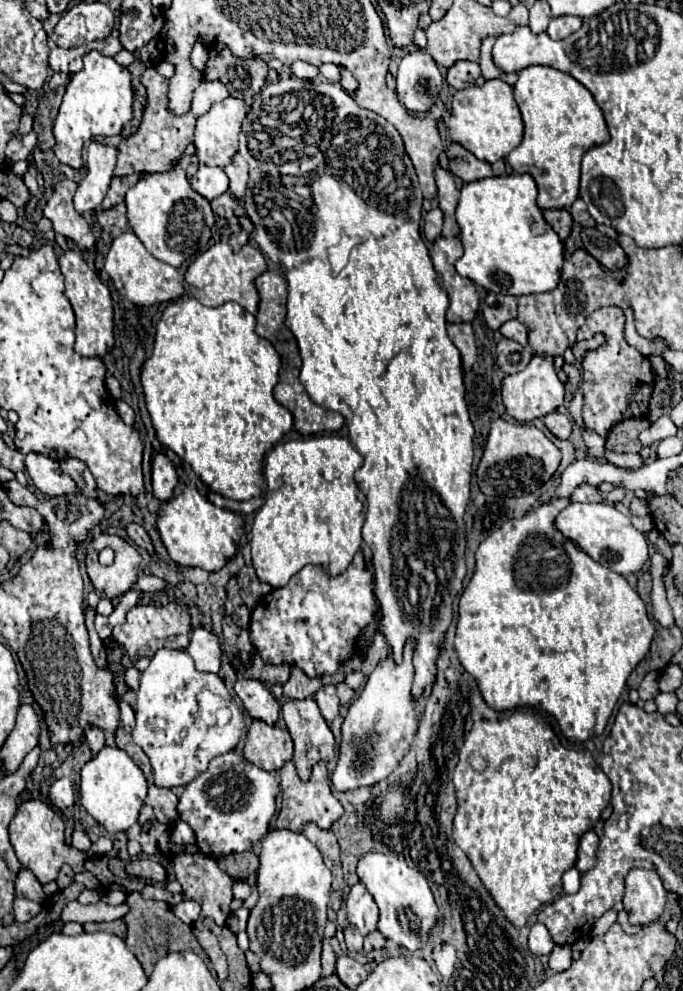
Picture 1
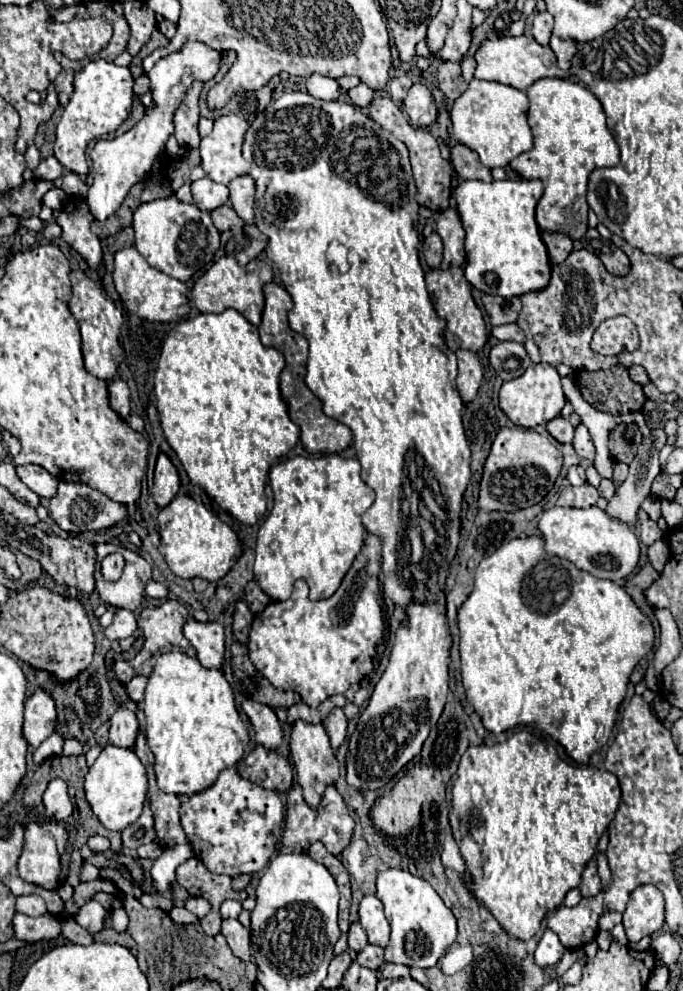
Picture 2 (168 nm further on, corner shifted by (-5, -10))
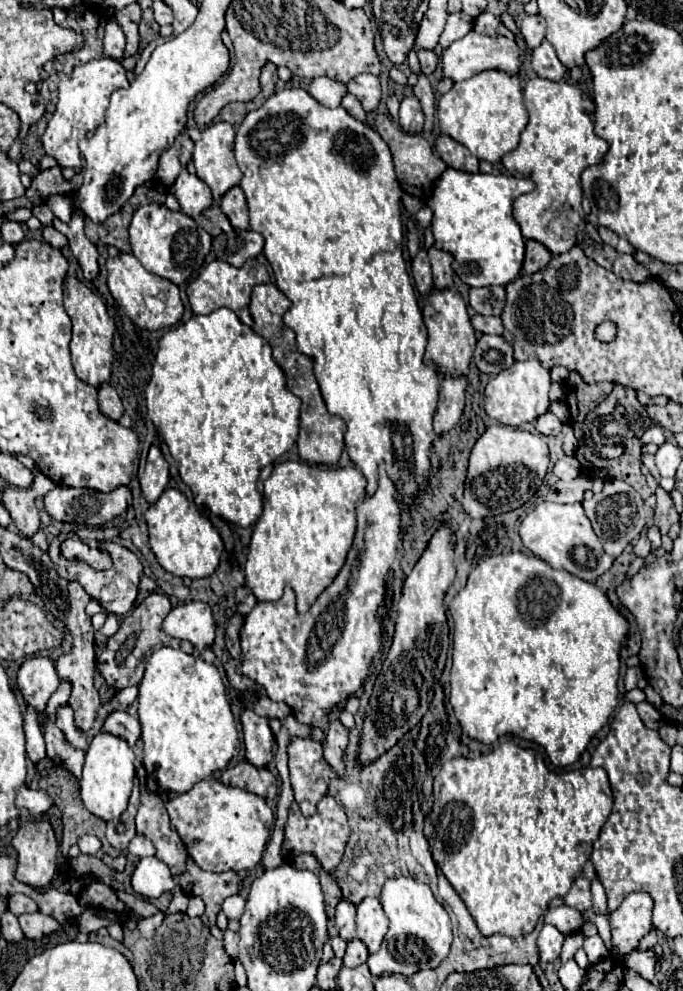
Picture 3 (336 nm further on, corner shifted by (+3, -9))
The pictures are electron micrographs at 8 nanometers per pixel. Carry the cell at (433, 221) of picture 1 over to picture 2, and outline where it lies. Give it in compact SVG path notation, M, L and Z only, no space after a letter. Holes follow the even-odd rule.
M431 233L425 241L423 241L423 257L425 257L425 263L435 269L439 267L441 263L441 255L443 255L443 243L441 243L441 237L437 233Z

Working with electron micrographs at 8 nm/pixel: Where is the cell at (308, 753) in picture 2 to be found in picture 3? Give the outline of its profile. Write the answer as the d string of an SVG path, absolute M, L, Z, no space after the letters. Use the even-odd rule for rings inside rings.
M295 736L287 748L289 774L295 800L305 816L315 812L317 802L325 796L331 766L323 760L323 746L313 738Z

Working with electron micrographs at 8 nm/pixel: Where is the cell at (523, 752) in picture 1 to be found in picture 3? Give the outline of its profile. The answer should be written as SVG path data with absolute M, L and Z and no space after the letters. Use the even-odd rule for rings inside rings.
M507 740L507 742L499 744L497 748L493 748L491 752L481 754L477 758L459 756L459 758L449 760L441 768L439 778L441 778L441 790L439 790L439 798L435 800L435 806L431 808L431 812L425 820L425 836L427 836L427 840L433 848L433 858L439 864L443 876L457 890L457 894L461 896L461 900L469 908L469 912L475 918L483 936L491 936L491 934L499 932L499 934L505 934L505 936L511 936L511 938L519 938L519 936L529 934L535 928L539 916L547 910L547 904L555 896L563 898L569 892L573 880L581 874L585 860L591 856L593 842L597 840L597 836L599 836L599 832L601 832L603 824L607 822L611 808L613 808L613 794L611 794L611 784L609 784L607 772L603 768L579 768L579 770L571 770L571 772L565 772L565 774L555 774L545 766L543 756L537 750L521 748L513 740Z

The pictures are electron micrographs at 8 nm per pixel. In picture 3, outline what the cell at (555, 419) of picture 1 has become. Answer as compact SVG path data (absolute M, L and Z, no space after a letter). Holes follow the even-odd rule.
M545 412L543 416L539 416L539 418L535 420L535 428L537 428L537 432L541 432L543 436L559 436L563 424L561 424L561 420L559 420L557 416L553 416L551 412Z

